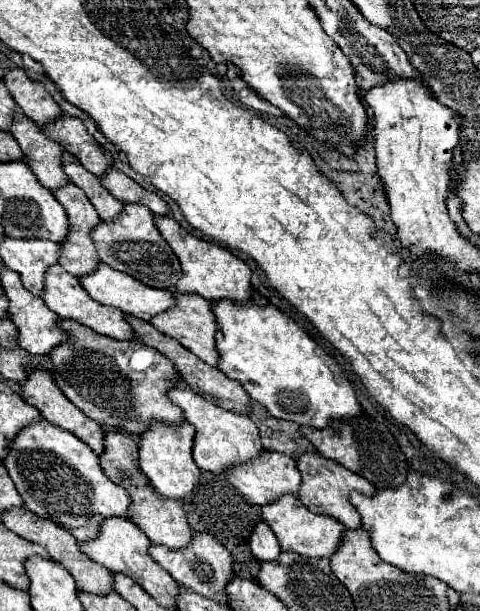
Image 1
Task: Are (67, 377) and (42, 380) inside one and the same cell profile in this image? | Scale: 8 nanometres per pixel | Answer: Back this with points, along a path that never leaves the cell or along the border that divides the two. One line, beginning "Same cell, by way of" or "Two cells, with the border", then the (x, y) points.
Two cells, with the border (51, 371), (52, 377), (60, 391), (86, 417), (102, 425), (106, 431)

